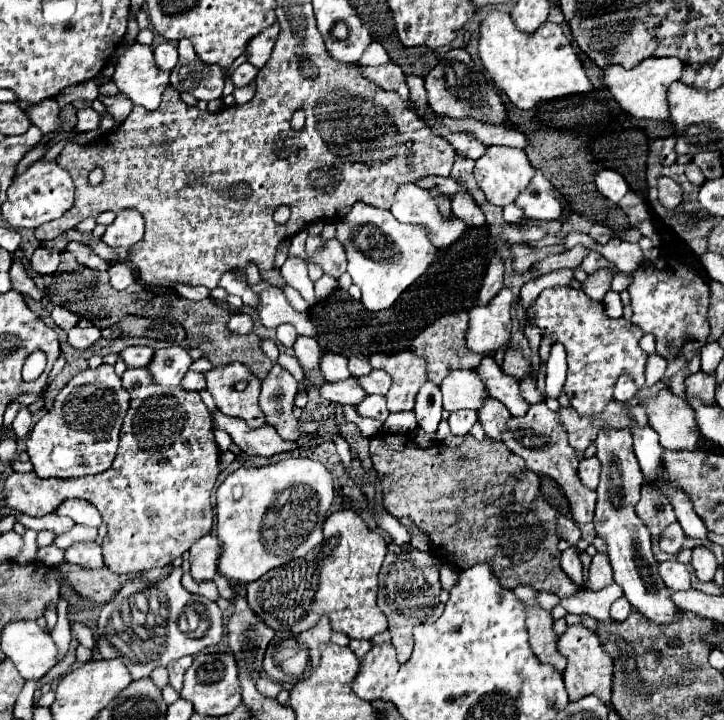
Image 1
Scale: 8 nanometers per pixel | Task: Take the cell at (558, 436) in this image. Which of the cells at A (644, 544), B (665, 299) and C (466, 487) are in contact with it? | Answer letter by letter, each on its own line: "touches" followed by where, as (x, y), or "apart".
A: touches (595, 505)
B: apart
C: touches (520, 457)

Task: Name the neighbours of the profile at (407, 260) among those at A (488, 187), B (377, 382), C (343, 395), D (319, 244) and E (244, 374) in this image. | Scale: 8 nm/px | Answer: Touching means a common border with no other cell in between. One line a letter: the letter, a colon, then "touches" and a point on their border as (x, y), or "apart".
A: apart
B: apart
C: apart
D: touches (344, 251)
E: apart

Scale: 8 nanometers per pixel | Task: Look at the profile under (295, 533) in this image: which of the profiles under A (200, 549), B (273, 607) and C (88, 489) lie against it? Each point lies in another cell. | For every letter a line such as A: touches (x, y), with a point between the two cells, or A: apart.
A: touches (219, 550)
B: touches (295, 558)
C: touches (214, 515)

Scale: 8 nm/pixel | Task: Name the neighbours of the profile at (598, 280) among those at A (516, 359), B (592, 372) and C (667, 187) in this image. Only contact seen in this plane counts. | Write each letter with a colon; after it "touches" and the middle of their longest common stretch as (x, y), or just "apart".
A: apart
B: touches (591, 297)
C: apart

